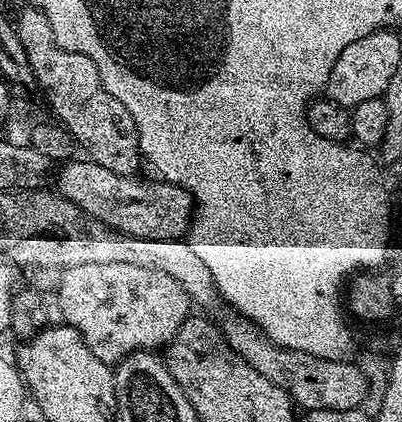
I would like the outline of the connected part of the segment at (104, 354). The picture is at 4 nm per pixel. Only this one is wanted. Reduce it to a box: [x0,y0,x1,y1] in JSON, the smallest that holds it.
[58,264,192,364]

